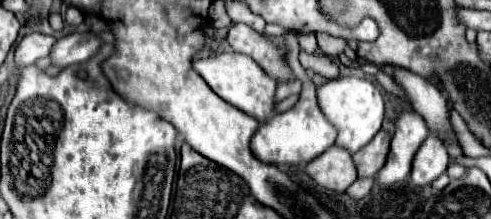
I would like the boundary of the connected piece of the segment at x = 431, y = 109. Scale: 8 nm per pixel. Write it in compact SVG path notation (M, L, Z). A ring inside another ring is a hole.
M402 68L394 72L394 80L406 90L408 98L412 100L414 110L426 120L432 132L452 130L446 98L440 94L440 90L430 80L414 72L402 70Z

